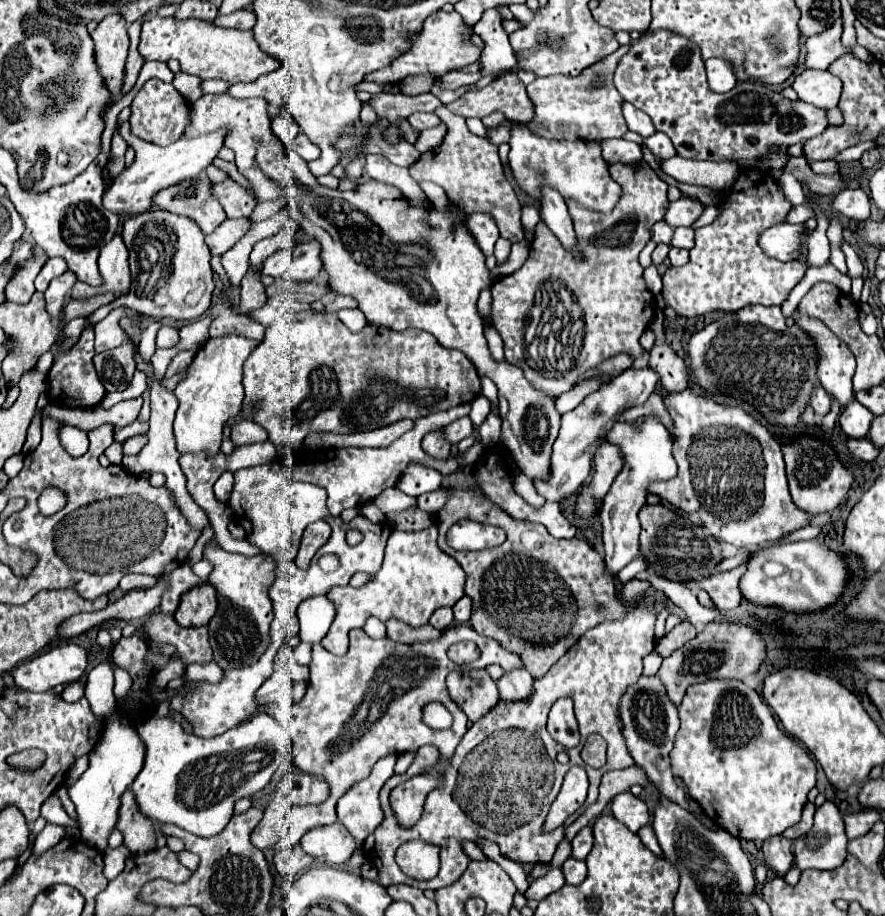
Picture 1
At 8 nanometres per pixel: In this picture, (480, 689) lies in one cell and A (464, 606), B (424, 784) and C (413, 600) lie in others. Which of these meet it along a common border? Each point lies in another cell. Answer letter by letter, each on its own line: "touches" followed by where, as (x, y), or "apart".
A: apart
B: touches (452, 699)
C: apart

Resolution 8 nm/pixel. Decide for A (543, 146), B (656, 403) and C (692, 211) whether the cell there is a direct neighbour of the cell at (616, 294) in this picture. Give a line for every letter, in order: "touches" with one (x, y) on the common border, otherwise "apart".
A: touches (594, 209)
B: apart
C: touches (665, 210)

